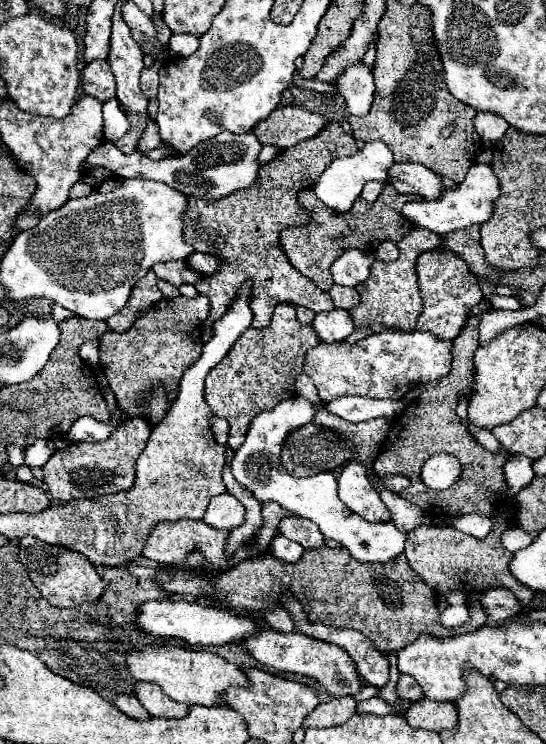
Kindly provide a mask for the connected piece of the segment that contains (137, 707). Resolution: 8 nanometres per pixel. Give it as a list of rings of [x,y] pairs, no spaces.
[[[118,695],[116,699],[116,707],[120,707],[122,713],[126,713],[128,717],[132,719],[138,719],[138,721],[146,721],[150,719],[150,713],[140,705],[140,701],[132,695]]]

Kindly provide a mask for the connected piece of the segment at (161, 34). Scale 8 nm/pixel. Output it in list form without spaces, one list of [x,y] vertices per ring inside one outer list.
[[[152,15],[152,21],[154,21],[154,27],[156,27],[156,39],[164,45],[164,47],[168,47],[168,39],[172,37],[172,31],[170,31],[170,27],[164,23],[164,19],[162,19],[162,15]]]

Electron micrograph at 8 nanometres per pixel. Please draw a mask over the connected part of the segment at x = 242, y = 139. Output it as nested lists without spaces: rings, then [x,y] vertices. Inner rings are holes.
[[[224,131],[218,137],[200,143],[190,153],[152,161],[152,159],[144,157],[142,153],[124,155],[110,141],[102,141],[88,155],[86,171],[94,169],[94,167],[108,167],[118,177],[152,179],[152,181],[166,183],[168,187],[172,187],[172,189],[176,189],[184,195],[192,195],[192,197],[200,197],[200,199],[220,199],[220,197],[226,197],[228,193],[236,191],[236,189],[246,189],[246,185],[252,185],[252,181],[256,181],[258,169],[260,169],[256,159],[258,159],[260,147],[262,145],[260,145],[260,141],[256,139],[254,133],[234,135],[234,133]]]

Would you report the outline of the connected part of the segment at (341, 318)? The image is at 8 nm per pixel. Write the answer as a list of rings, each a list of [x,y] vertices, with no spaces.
[[[334,309],[330,313],[318,313],[316,319],[312,321],[312,327],[316,331],[316,337],[322,343],[344,341],[354,331],[352,319],[348,317],[348,311],[344,309]]]

